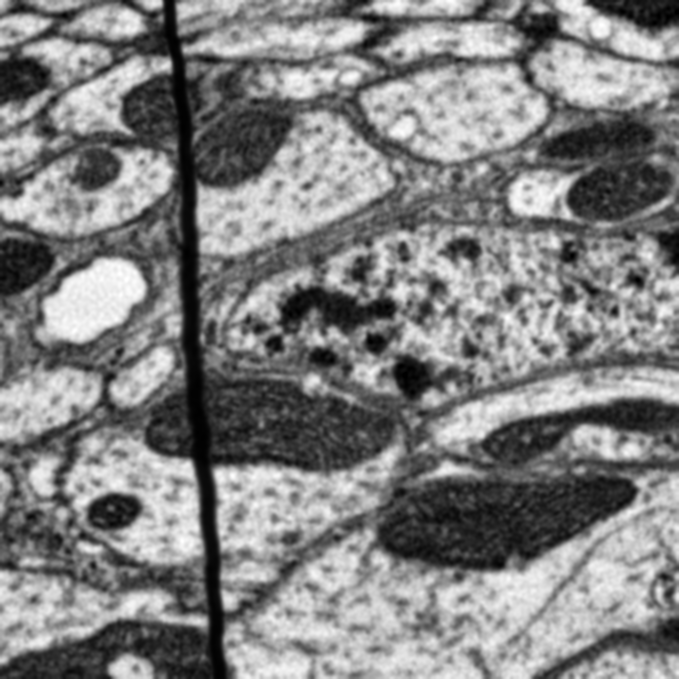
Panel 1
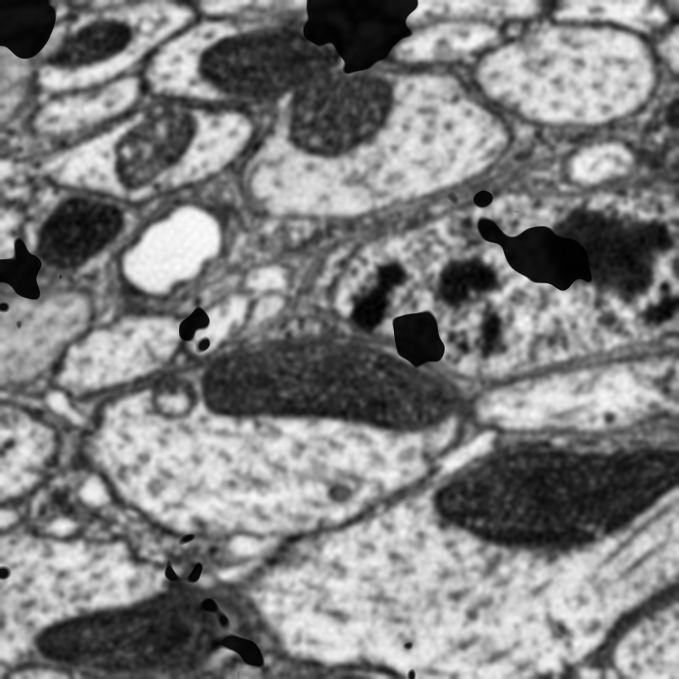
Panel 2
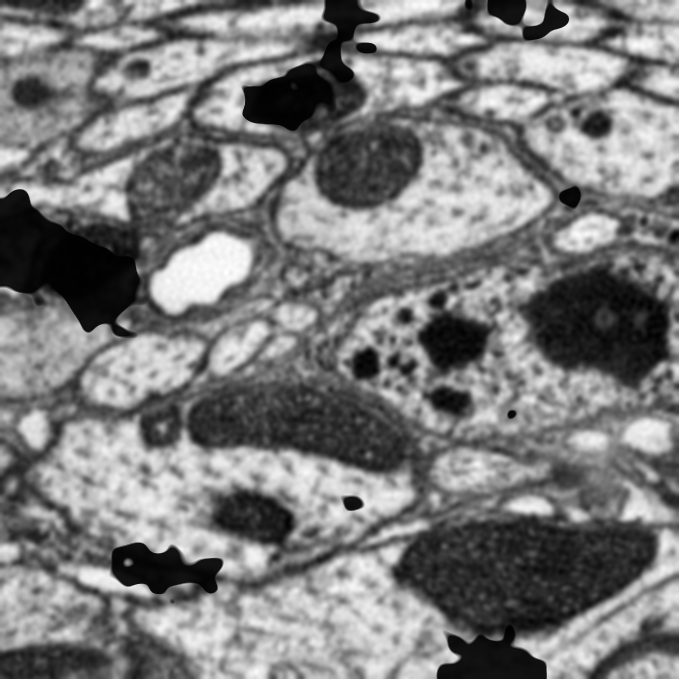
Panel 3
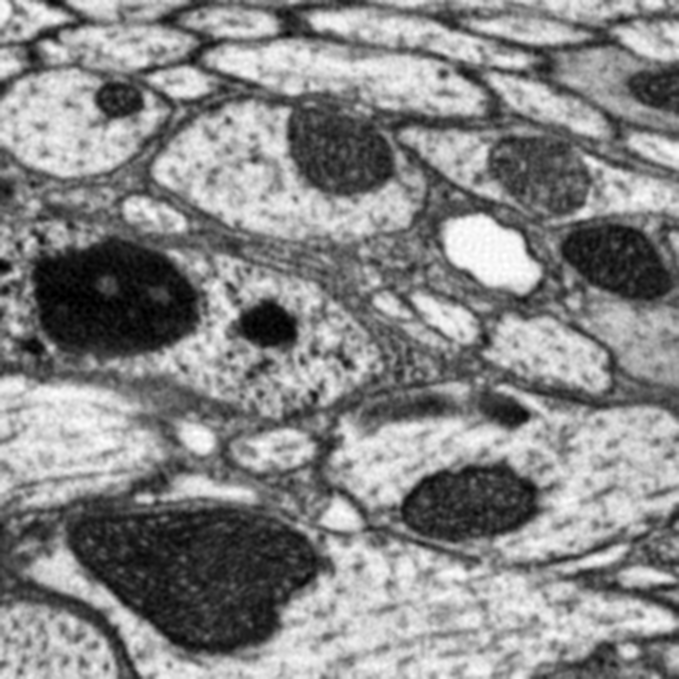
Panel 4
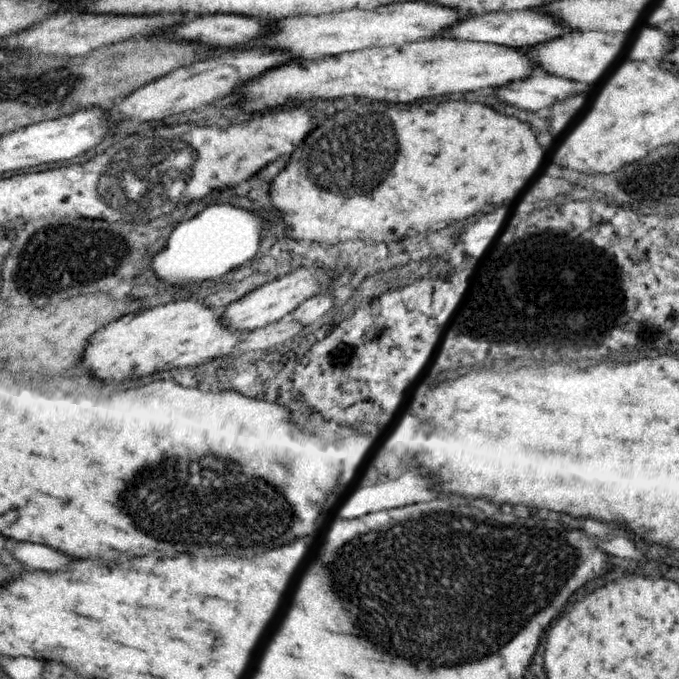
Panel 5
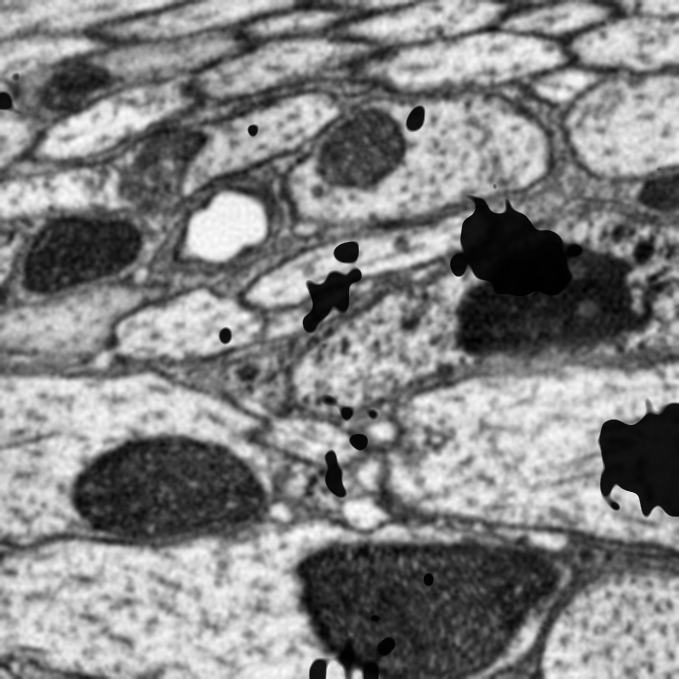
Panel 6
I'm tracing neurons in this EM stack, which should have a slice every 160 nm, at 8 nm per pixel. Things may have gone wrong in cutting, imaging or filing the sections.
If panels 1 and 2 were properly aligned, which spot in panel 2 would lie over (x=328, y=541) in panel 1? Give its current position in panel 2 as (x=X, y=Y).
(x=421, y=506)

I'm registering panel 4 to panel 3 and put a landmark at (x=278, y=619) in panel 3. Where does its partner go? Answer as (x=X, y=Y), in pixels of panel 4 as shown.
(x=420, y=609)

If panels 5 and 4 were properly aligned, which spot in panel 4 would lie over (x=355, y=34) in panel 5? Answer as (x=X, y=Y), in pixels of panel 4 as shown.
(x=322, y=31)

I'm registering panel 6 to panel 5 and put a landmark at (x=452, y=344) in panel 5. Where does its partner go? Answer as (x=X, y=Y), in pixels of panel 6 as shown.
(x=473, y=354)

